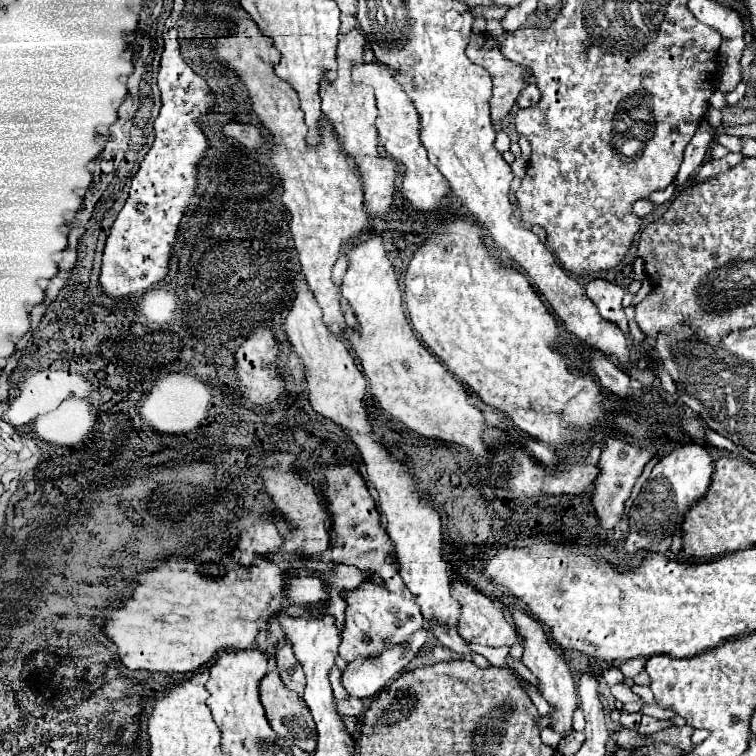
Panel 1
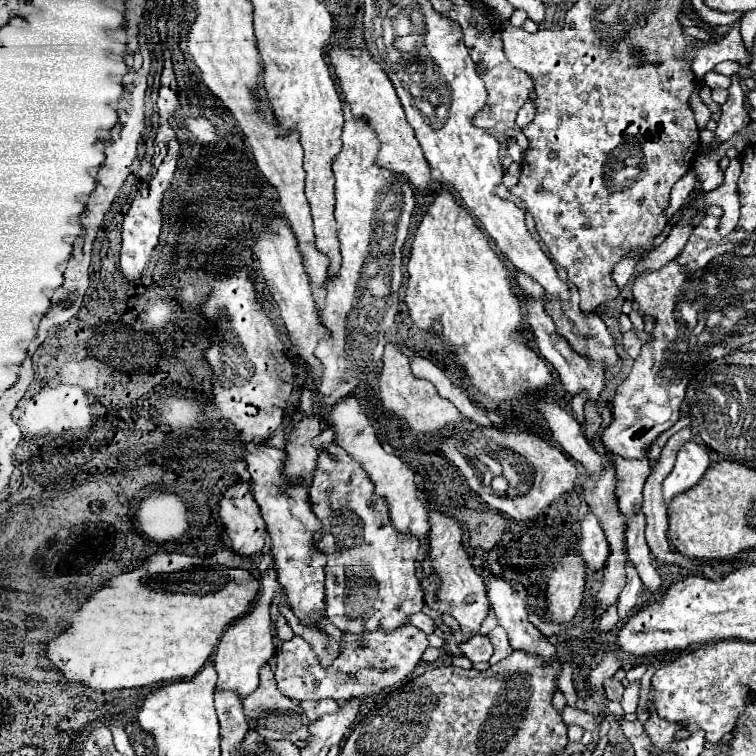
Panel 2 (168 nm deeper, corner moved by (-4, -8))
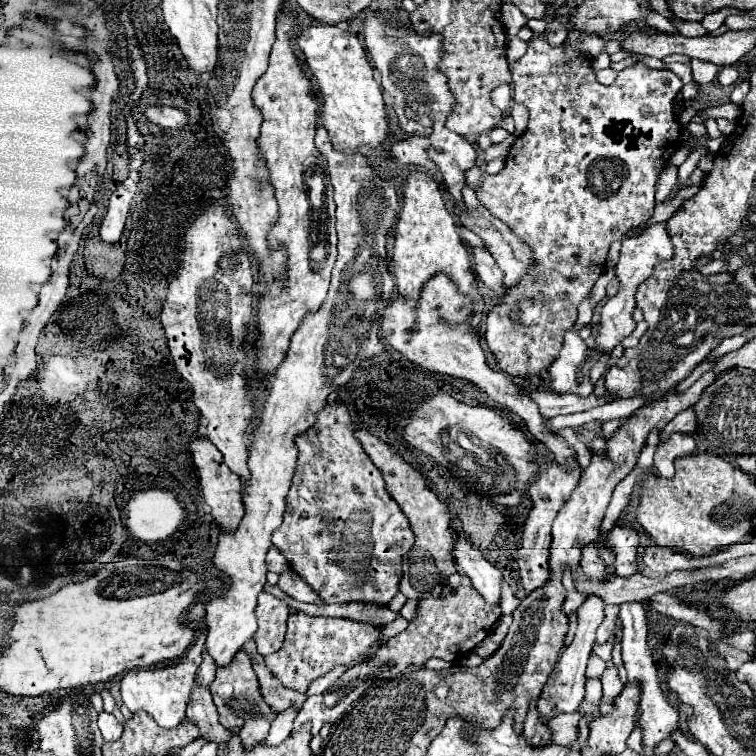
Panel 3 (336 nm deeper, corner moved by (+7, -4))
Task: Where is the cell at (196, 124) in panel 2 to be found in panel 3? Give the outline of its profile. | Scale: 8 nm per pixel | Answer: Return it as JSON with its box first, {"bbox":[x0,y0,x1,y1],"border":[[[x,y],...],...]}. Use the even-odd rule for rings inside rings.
{"bbox":[144,107,188,129],"border":[[[148,107],[144,115],[164,129],[182,129],[188,123],[188,115],[174,107]]]}

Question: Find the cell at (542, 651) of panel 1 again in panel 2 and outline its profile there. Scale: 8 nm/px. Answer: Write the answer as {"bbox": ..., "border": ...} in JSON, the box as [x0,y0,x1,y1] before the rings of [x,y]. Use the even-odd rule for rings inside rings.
{"bbox":[487,575,561,673],"border":[[[495,575],[487,577],[487,597],[489,597],[491,609],[495,611],[495,615],[497,615],[497,619],[499,619],[499,625],[501,625],[501,627],[507,631],[507,635],[509,635],[509,645],[511,645],[513,649],[525,649],[527,653],[535,653],[535,655],[541,655],[541,657],[545,657],[545,659],[551,659],[549,665],[551,665],[557,673],[561,673],[561,663],[559,663],[557,657],[555,657],[555,647],[547,641],[545,635],[539,633],[537,627],[533,627],[533,625],[529,623],[529,619],[527,619],[527,609],[525,609],[525,601],[517,595],[517,591],[511,587],[511,583],[505,581],[505,579],[501,579],[501,577],[495,577]]]}

